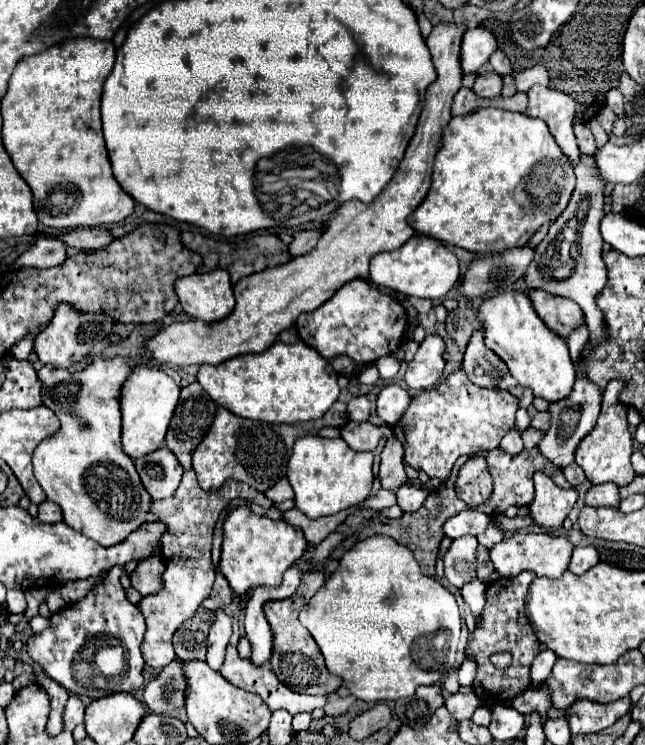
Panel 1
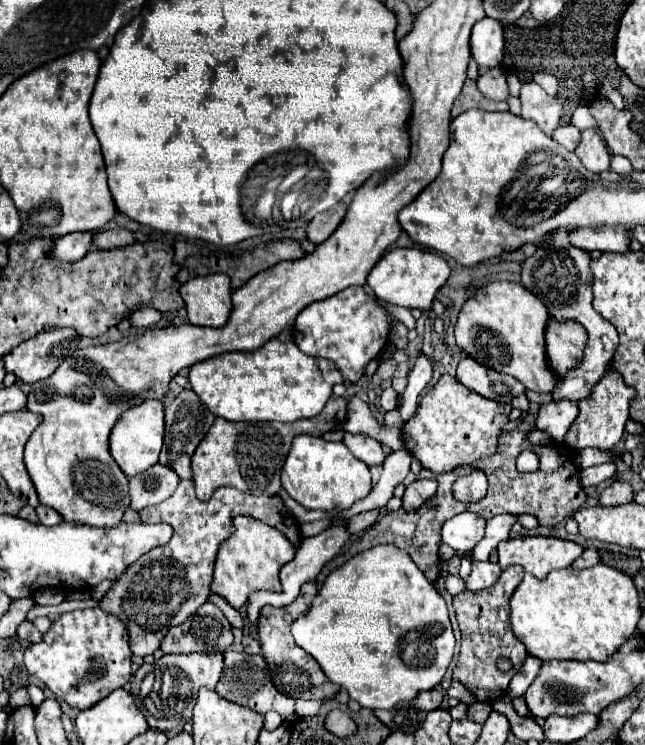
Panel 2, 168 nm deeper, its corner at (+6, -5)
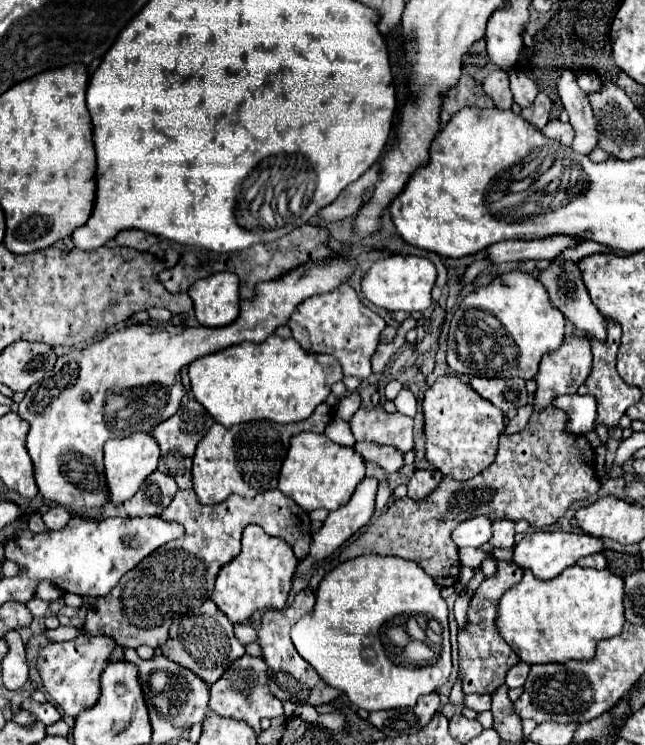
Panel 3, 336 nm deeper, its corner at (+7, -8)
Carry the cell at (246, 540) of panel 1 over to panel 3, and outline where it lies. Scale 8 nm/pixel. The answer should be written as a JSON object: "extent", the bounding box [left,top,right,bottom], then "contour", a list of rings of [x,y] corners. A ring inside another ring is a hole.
{"extent":[211,524,299,624],"contour":[[[251,524],[243,532],[241,554],[221,568],[211,600],[233,624],[247,622],[255,610],[281,610],[287,602],[297,564],[299,560],[295,558],[289,544],[265,534],[263,528]]]}

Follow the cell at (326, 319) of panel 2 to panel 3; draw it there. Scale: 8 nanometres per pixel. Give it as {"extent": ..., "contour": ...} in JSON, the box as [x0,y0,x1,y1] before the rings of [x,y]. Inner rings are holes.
{"extent":[289,284,387,380],"contour":[[[341,284],[329,294],[317,294],[309,300],[303,300],[289,320],[293,338],[307,352],[321,352],[337,358],[341,362],[343,374],[357,376],[359,380],[371,376],[371,356],[379,344],[379,334],[385,326],[387,322],[363,304],[349,284]]]}

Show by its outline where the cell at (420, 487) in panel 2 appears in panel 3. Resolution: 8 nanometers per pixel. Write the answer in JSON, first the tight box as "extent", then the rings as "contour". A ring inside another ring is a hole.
{"extent":[409,470,443,500],"contour":[[[417,470],[411,478],[409,486],[409,498],[413,500],[423,500],[425,496],[429,496],[429,492],[433,492],[433,488],[439,484],[439,480],[443,478],[443,474],[439,470]]]}

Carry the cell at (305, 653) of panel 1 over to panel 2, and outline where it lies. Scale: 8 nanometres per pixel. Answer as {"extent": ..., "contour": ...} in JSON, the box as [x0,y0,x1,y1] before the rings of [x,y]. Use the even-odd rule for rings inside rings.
{"extent":[258,605,340,699],"contour":[[[266,605],[260,611],[258,637],[260,637],[260,645],[262,645],[262,655],[268,663],[270,675],[272,675],[272,683],[276,685],[276,689],[280,693],[284,693],[292,699],[332,699],[340,691],[340,687],[334,685],[332,681],[328,681],[324,677],[320,665],[314,661],[314,657],[310,657],[302,647],[296,645],[290,630],[292,621],[294,621],[294,617],[284,607]]]}

